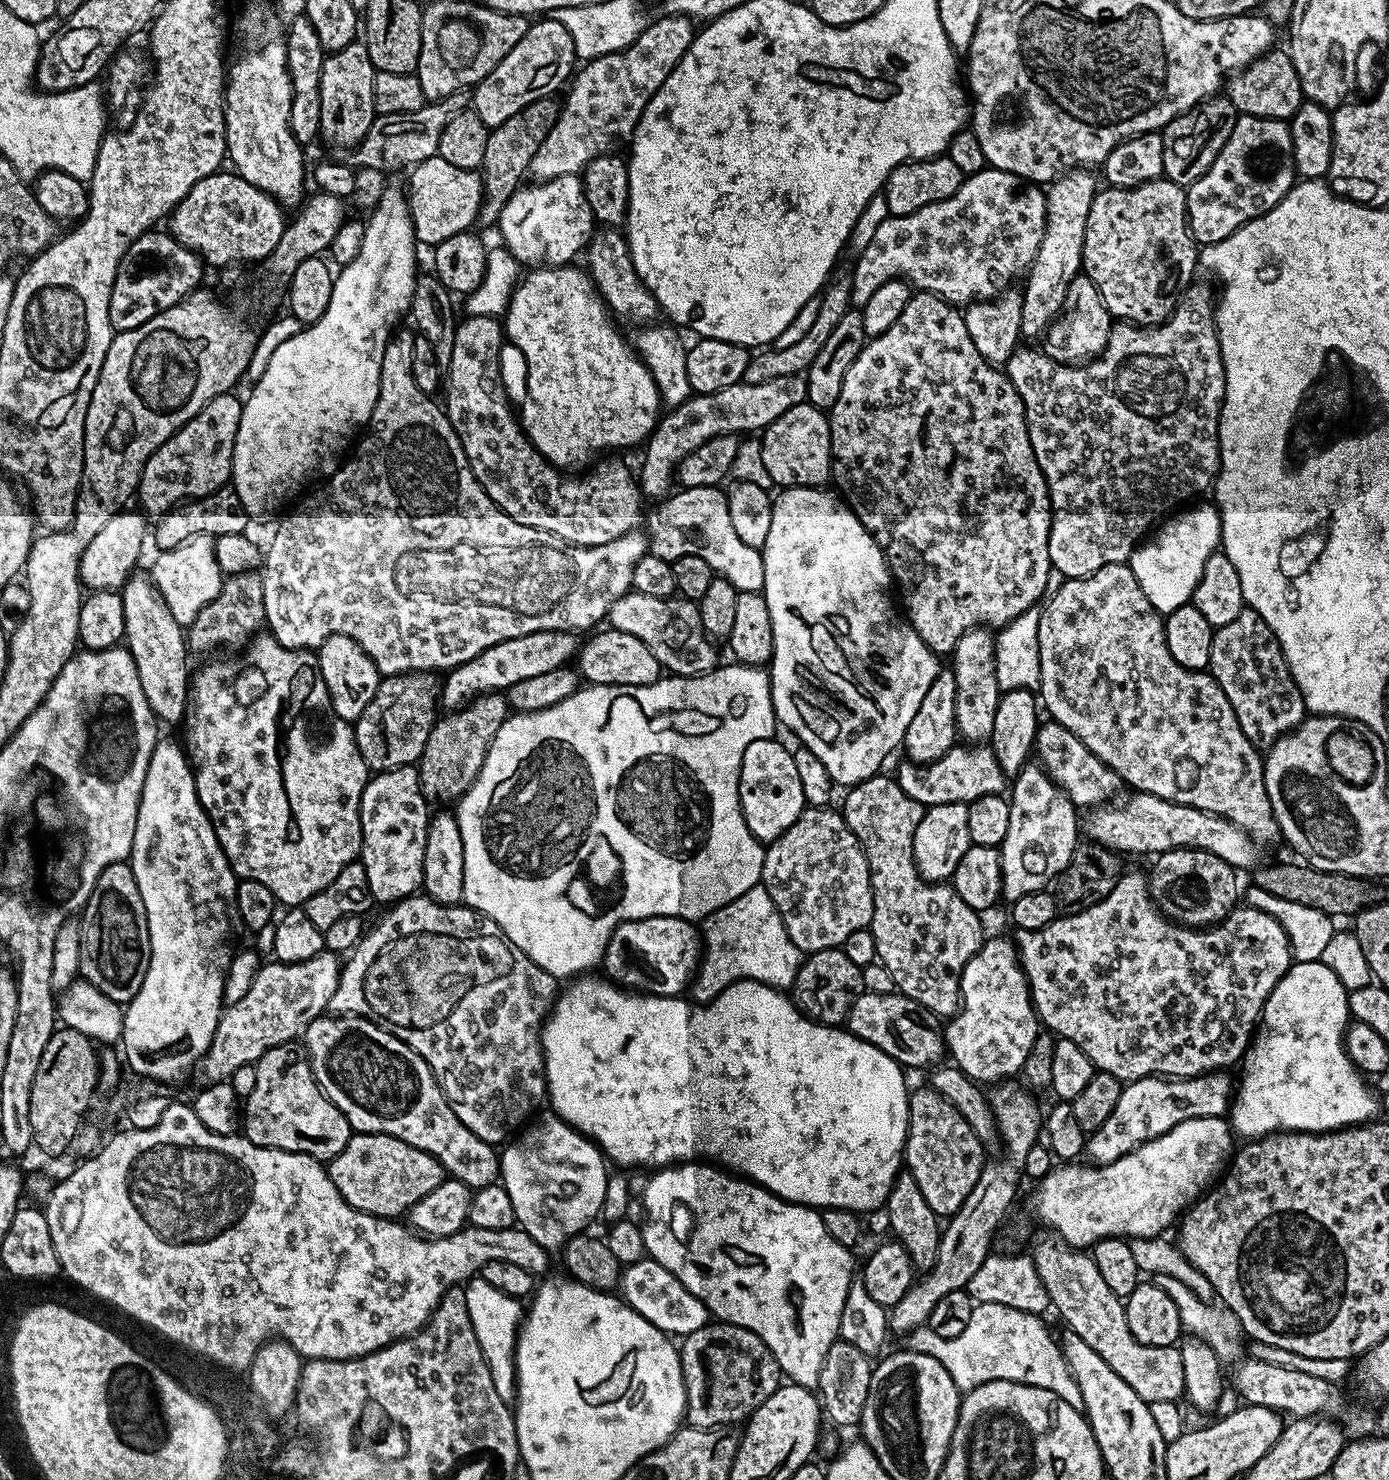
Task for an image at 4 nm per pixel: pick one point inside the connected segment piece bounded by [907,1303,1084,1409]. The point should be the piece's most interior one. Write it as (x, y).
(1000, 1343)

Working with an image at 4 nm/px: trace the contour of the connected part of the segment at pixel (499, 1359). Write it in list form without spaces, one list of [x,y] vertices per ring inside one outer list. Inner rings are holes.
[[[479,1278],[467,1281],[464,1293],[466,1310],[470,1310],[470,1322],[474,1326],[478,1346],[482,1346],[482,1354],[490,1366],[490,1378],[494,1378],[494,1390],[498,1390],[502,1399],[511,1401],[516,1394],[516,1337],[522,1323],[521,1301]]]

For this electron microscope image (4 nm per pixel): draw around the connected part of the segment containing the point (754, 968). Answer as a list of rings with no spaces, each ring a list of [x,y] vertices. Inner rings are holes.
[[[762,886],[746,890],[742,898],[734,898],[726,906],[714,910],[714,914],[705,916],[702,921],[702,955],[690,984],[691,999],[697,1004],[709,1004],[715,996],[722,994],[726,986],[739,980],[757,980],[770,984],[774,988],[787,989],[796,980],[802,963],[802,953],[794,942],[790,942],[790,934],[786,934],[786,926],[782,922],[782,914],[778,914],[778,906],[774,906],[774,898]]]

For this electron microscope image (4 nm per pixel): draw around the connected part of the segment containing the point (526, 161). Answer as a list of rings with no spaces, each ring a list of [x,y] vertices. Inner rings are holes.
[[[543,96],[512,114],[506,122],[489,131],[485,157],[480,167],[484,196],[478,212],[477,223],[495,227],[500,220],[502,207],[523,183],[524,174],[531,169],[534,154],[547,138],[560,113],[561,101],[554,96]]]

